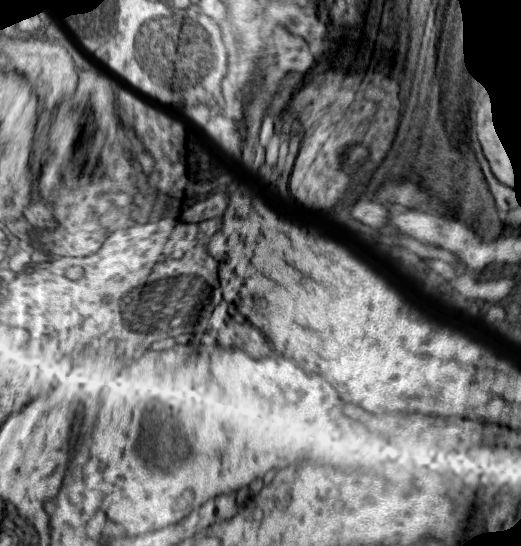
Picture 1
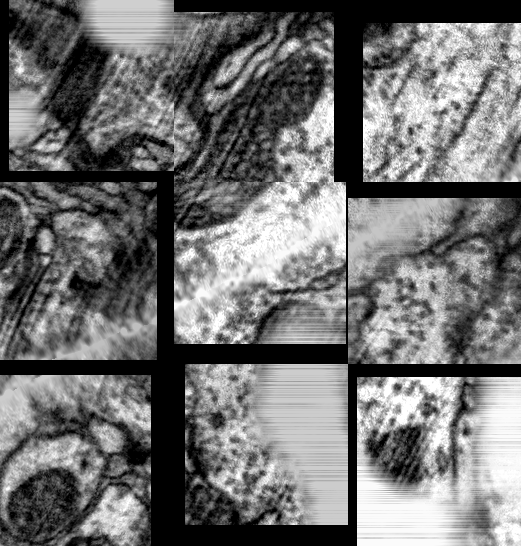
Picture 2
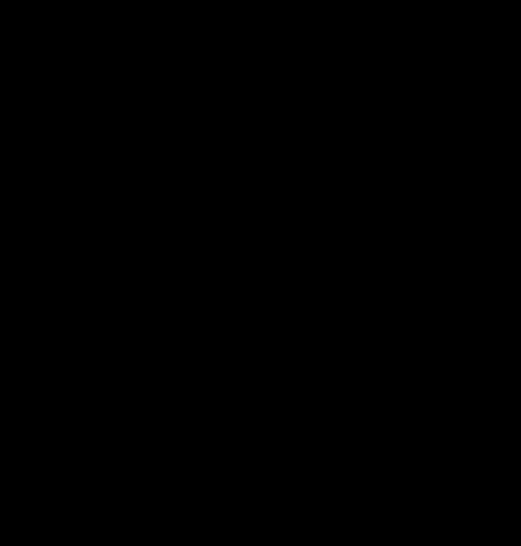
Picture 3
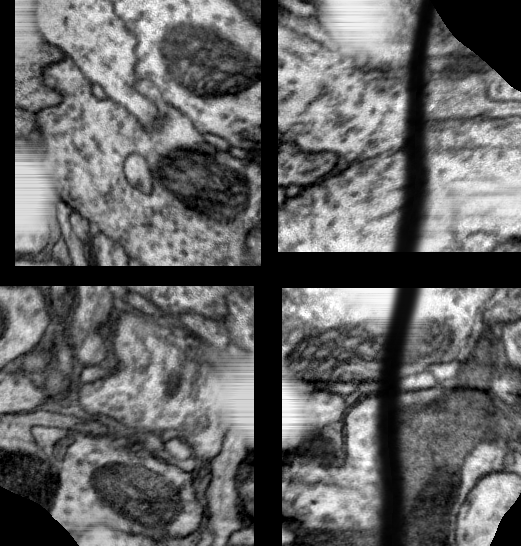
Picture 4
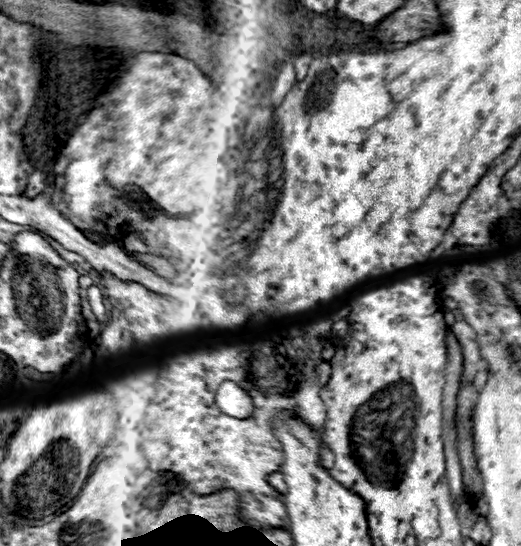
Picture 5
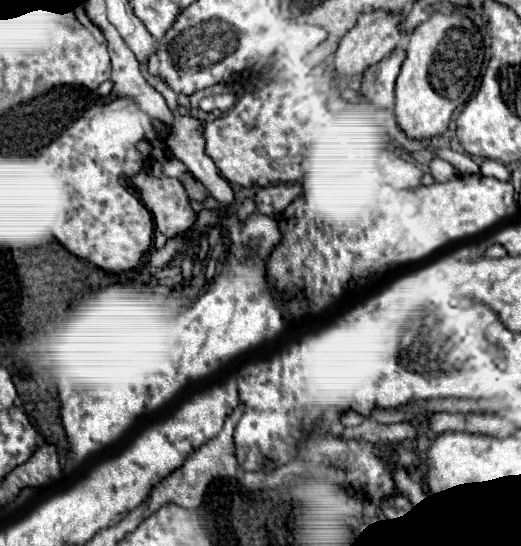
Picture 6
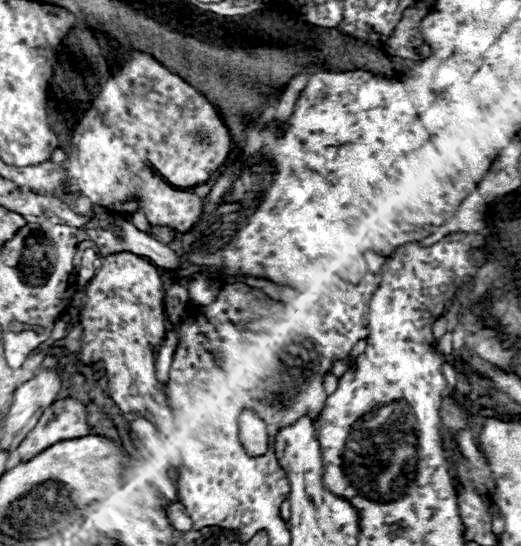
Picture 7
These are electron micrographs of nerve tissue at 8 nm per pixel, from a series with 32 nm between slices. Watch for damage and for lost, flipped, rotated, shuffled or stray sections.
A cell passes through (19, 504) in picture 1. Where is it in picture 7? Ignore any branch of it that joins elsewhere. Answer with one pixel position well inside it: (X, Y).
(322, 533)

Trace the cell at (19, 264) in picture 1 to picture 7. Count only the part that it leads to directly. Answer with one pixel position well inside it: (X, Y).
(180, 520)

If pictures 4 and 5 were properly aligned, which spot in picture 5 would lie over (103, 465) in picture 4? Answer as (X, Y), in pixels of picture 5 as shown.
(50, 337)

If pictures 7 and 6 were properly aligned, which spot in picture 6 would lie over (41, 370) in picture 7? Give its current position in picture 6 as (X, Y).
(329, 61)

